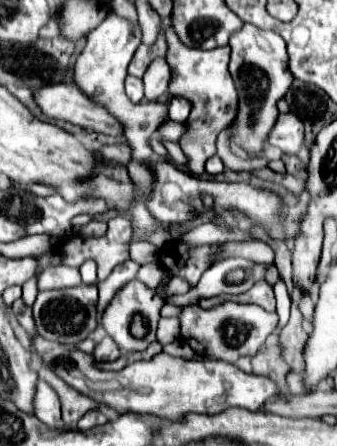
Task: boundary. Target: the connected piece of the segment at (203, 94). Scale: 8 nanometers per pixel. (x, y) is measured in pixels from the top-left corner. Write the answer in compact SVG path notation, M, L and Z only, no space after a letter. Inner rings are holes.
M171 16L162 21L167 38L167 64L171 66L171 82L169 92L173 96L183 96L193 104L191 116L187 120L187 132L179 146L189 156L189 172L193 176L201 176L205 172L205 162L215 154L215 138L217 134L235 120L237 114L237 88L227 70L229 64L229 46L215 50L195 50L187 48L175 34L171 26Z

